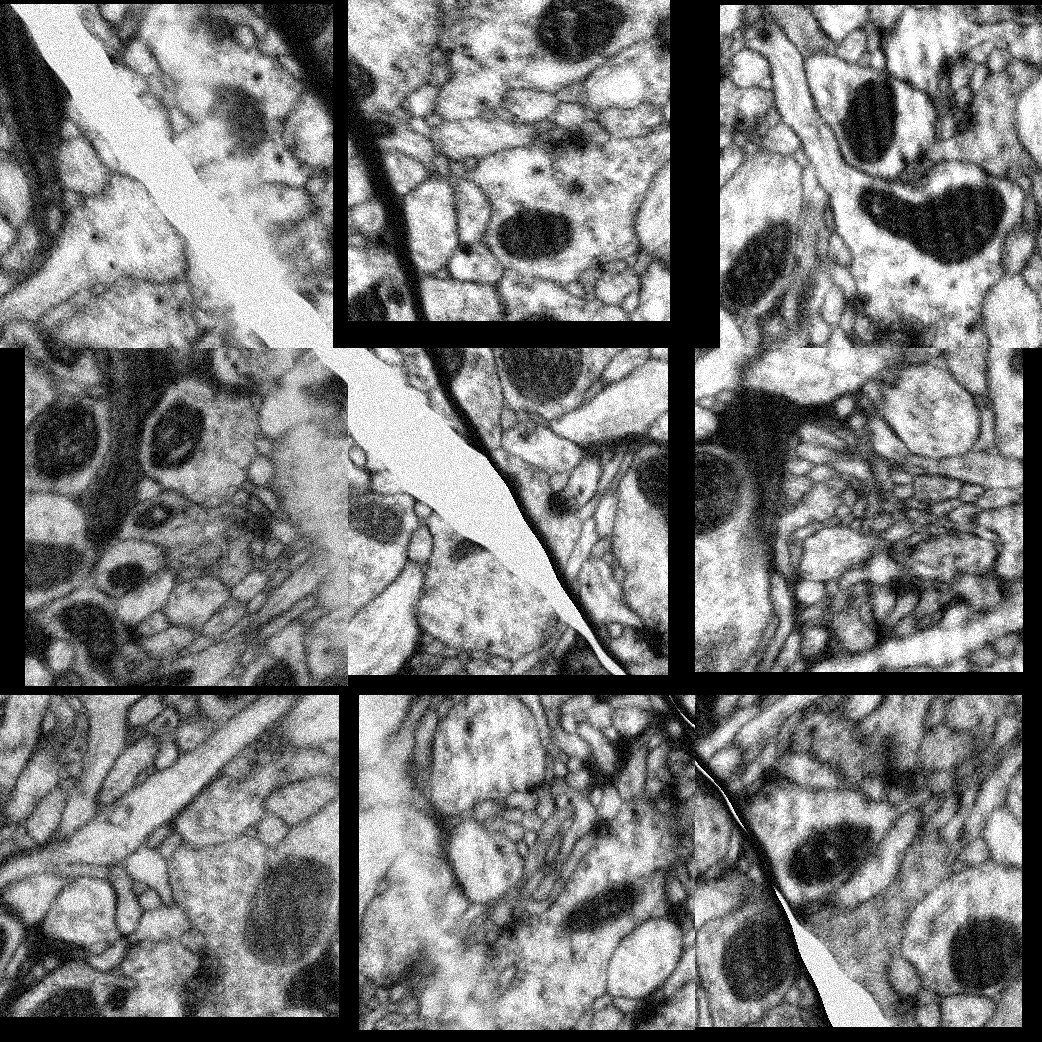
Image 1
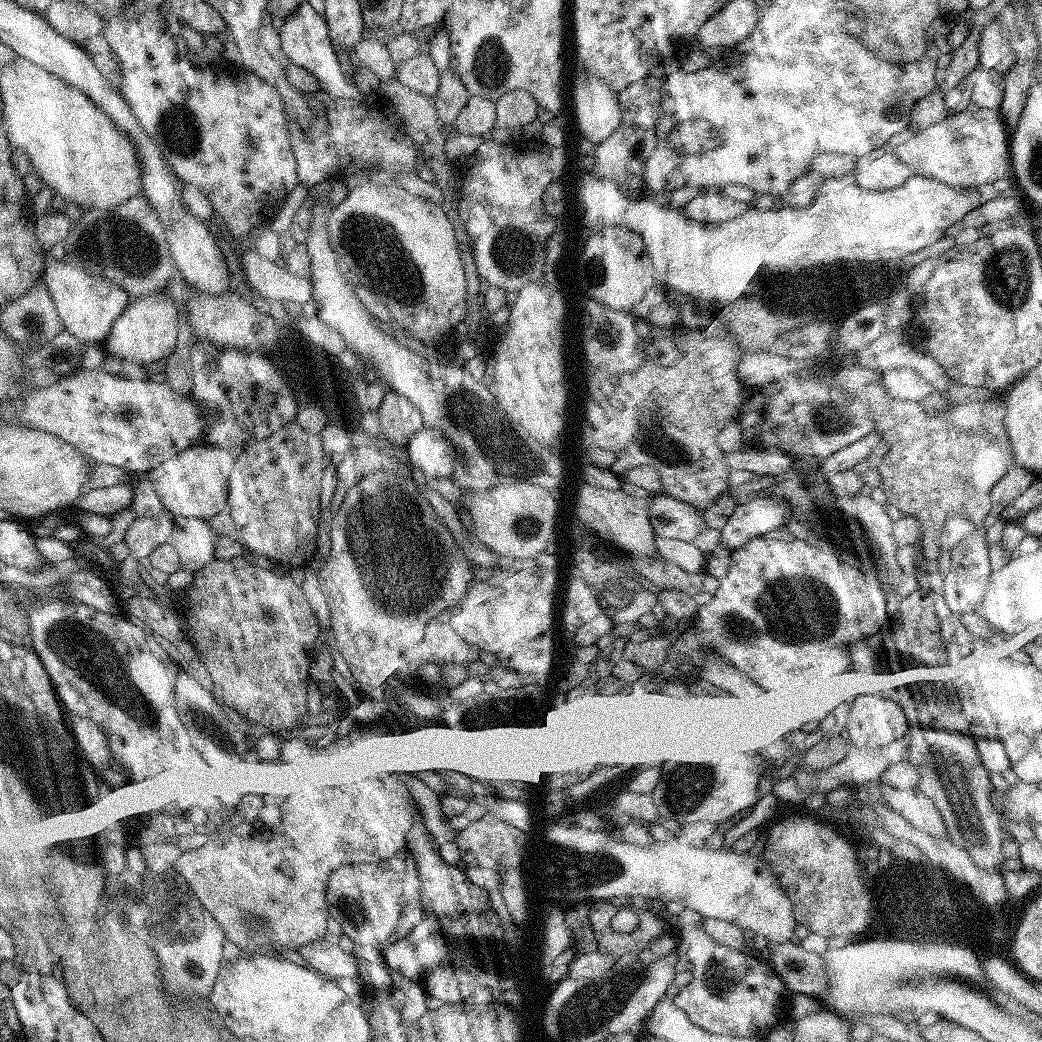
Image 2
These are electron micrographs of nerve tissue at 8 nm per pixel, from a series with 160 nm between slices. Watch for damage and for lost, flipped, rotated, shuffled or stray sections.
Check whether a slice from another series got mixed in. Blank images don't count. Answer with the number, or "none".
none

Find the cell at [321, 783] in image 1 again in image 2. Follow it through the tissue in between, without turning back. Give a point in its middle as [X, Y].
[872, 722]

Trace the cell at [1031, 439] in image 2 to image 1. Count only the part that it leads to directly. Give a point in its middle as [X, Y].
[140, 602]

